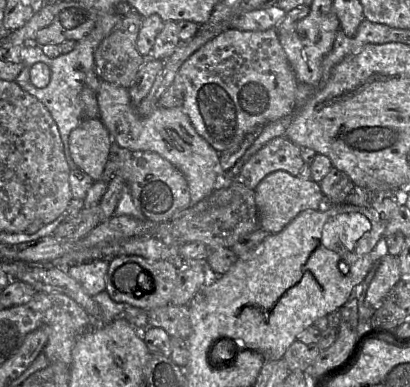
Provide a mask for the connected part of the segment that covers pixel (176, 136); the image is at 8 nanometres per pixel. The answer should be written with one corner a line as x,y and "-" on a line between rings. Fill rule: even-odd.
104,81
97,93
100,119
108,129
112,143
130,151
153,152
174,165
186,178
191,204
209,196
221,182
218,153
194,129
182,107
163,108
156,106
152,112
141,117
131,103
128,88

